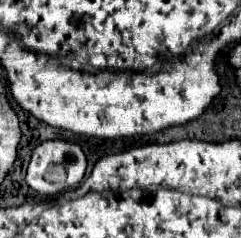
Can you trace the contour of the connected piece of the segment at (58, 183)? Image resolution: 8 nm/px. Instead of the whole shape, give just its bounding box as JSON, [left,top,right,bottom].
[26,139,86,195]

